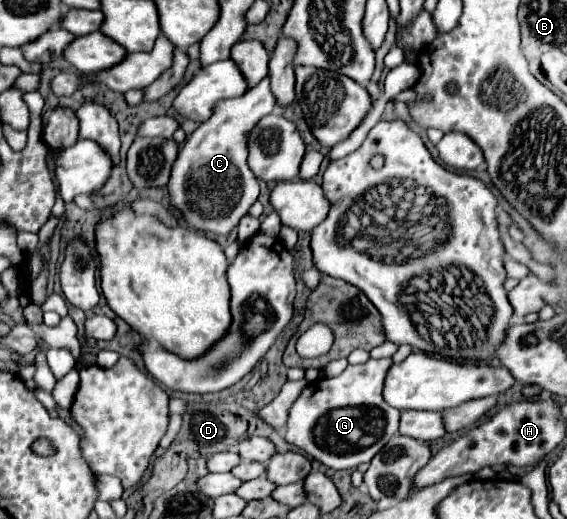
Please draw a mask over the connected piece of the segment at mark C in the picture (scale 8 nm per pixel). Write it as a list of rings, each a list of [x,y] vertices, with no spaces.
[[[264,78],[244,96],[218,102],[214,114],[186,138],[186,144],[172,166],[168,194],[170,204],[182,212],[190,228],[228,236],[258,200],[260,184],[248,168],[248,136],[266,114],[274,112],[274,108],[276,100],[270,92],[270,82]]]

